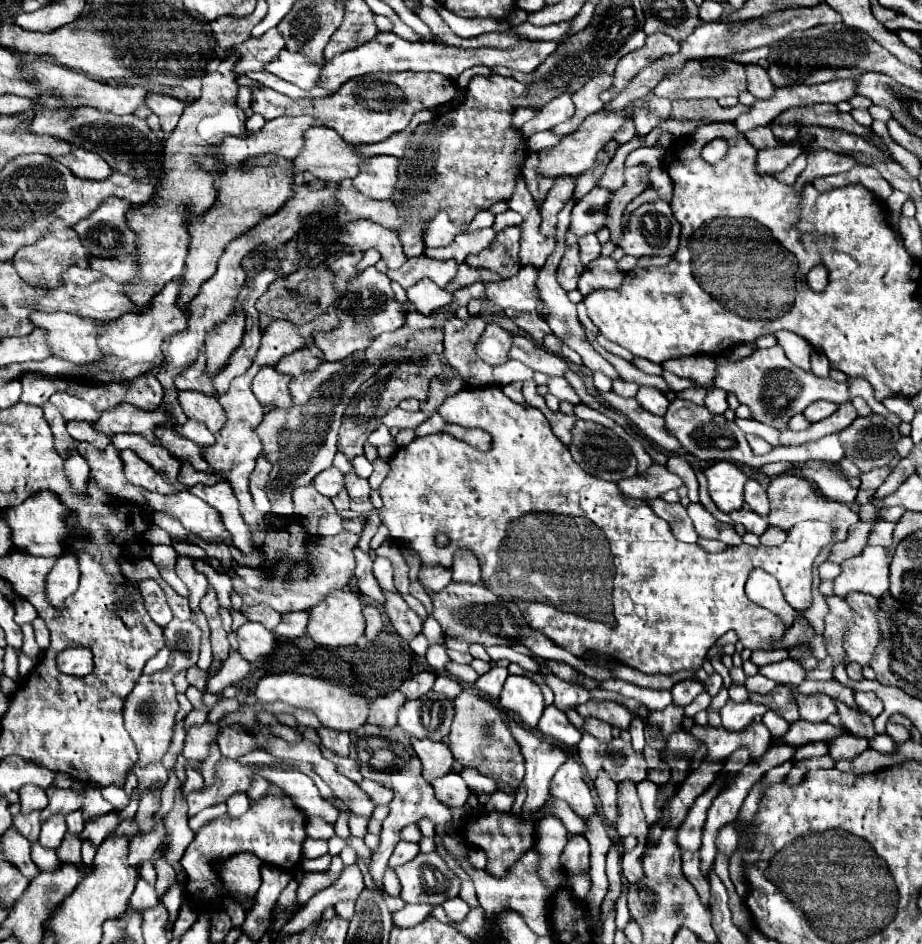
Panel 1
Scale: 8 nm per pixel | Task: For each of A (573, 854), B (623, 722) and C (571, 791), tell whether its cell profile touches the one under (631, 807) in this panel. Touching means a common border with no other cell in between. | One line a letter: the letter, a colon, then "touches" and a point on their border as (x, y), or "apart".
A: apart
B: apart
C: apart

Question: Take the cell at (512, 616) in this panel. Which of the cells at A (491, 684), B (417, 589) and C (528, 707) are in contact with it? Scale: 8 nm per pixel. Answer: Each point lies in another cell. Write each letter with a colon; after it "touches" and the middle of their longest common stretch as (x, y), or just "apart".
A: apart
B: touches (432, 606)
C: apart

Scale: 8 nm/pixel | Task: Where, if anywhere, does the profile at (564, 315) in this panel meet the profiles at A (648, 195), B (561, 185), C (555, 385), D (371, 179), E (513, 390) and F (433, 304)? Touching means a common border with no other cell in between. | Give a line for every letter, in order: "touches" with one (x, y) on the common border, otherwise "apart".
A: apart
B: touches (557, 217)
C: apart
D: apart
E: apart
F: apart

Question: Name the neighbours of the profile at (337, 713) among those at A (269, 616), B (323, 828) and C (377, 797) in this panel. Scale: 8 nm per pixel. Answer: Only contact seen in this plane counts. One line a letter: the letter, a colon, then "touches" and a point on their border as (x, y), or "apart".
A: apart
B: apart
C: apart

